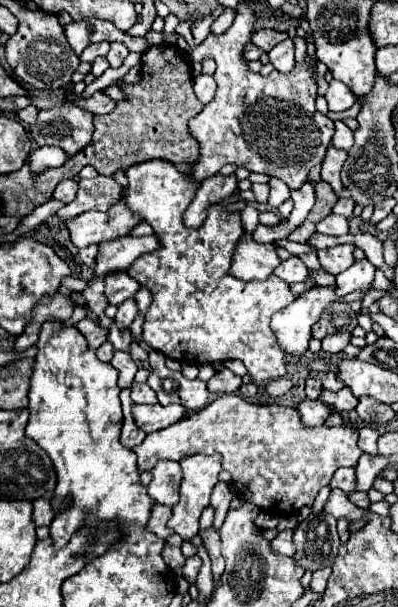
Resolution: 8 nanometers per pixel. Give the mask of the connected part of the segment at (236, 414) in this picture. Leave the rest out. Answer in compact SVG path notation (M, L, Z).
M223 395L217 397L213 403L203 407L201 411L195 411L191 417L181 419L181 423L175 423L171 427L165 427L161 431L149 433L145 441L139 447L133 447L137 453L137 465L139 471L153 469L153 465L159 459L173 459L179 461L185 455L213 455L219 453L223 457L223 469L231 473L233 477L233 489L241 493L245 501L255 503L261 509L269 509L273 505L279 513L295 513L303 505L313 505L317 491L323 485L329 485L333 473L339 467L355 467L357 459L361 457L361 449L357 447L359 431L347 425L339 427L305 427L299 419L299 411L293 407L281 407L281 405L253 405L237 395Z

